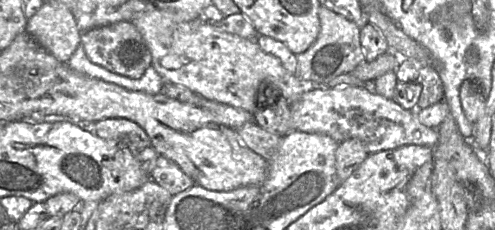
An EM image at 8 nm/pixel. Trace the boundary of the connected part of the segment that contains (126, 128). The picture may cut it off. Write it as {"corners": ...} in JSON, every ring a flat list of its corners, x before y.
{"corners":[[125,118,96,121,94,134,106,140,123,139,133,153,151,146,146,132,135,122]]}

